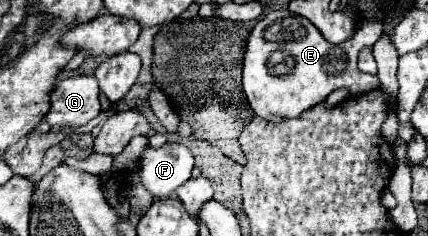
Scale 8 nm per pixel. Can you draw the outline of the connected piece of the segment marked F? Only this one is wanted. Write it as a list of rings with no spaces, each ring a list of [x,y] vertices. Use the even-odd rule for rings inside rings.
[[[164,143],[158,149],[146,149],[142,153],[142,183],[154,197],[170,197],[182,183],[186,183],[194,169],[194,155],[188,147],[180,143]]]

